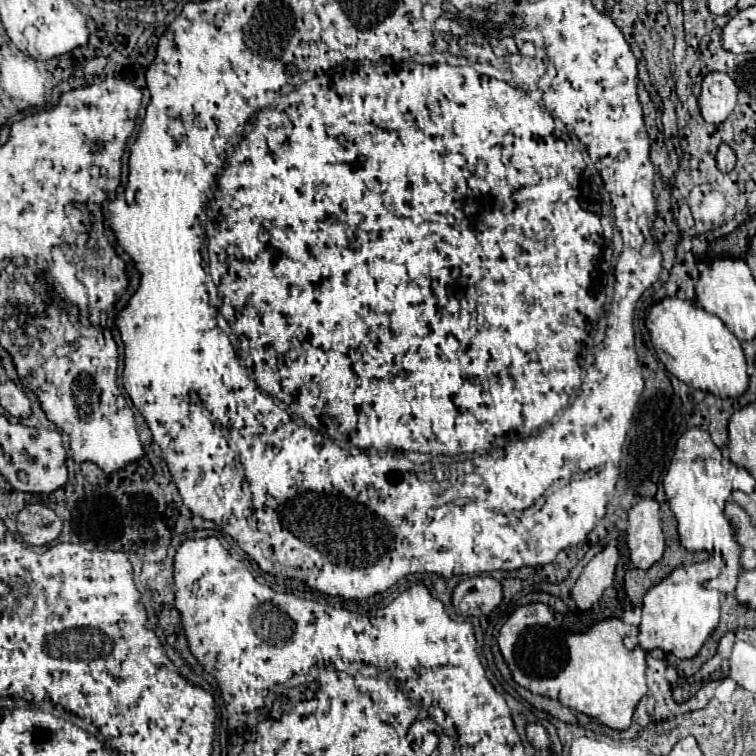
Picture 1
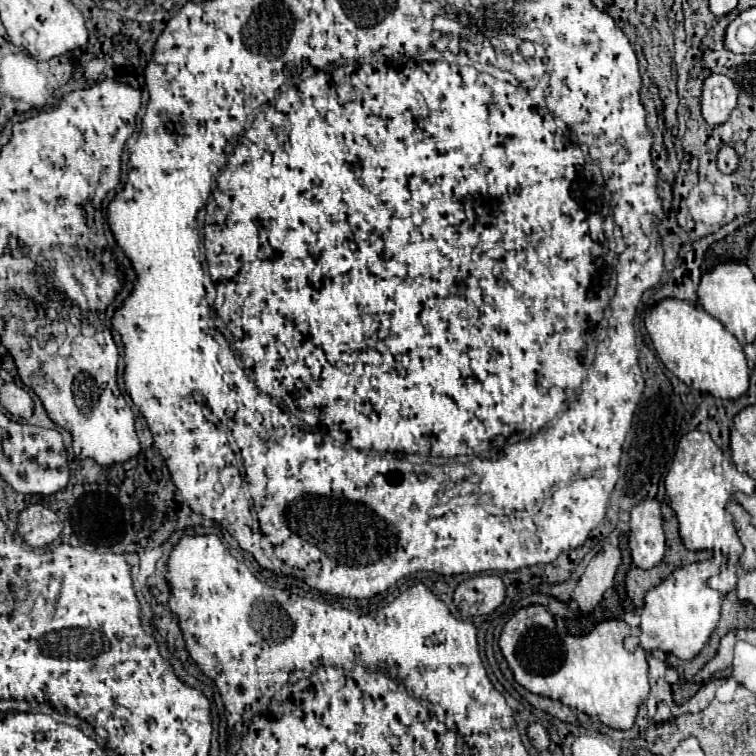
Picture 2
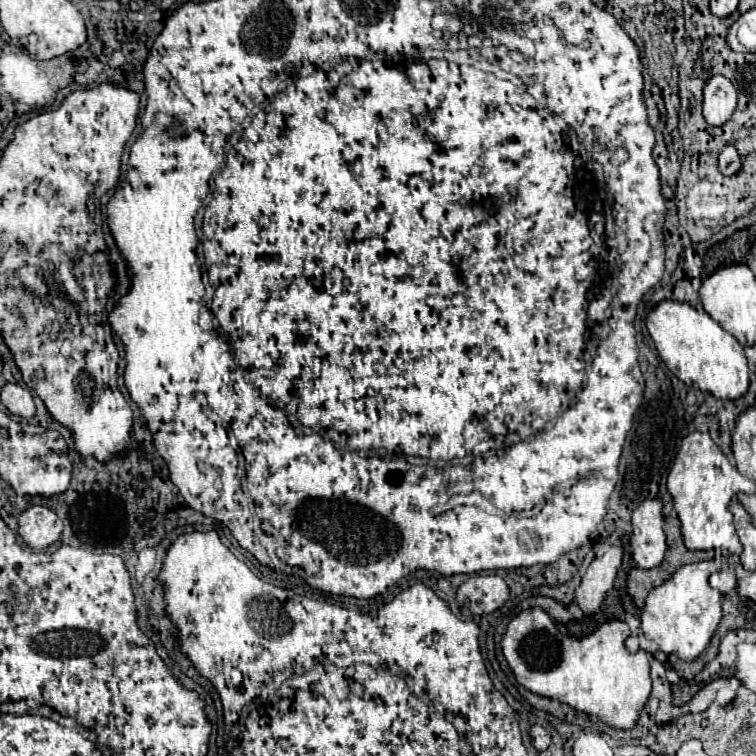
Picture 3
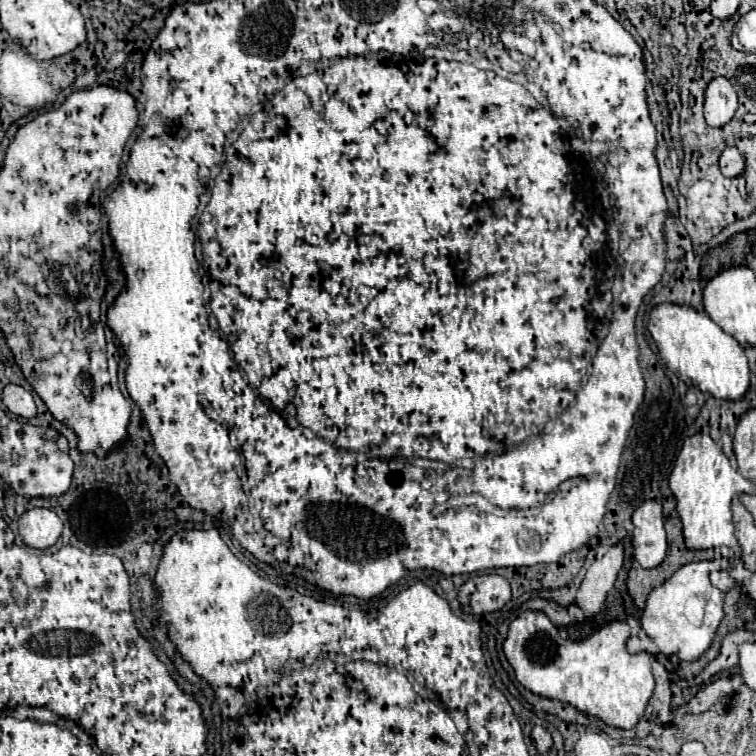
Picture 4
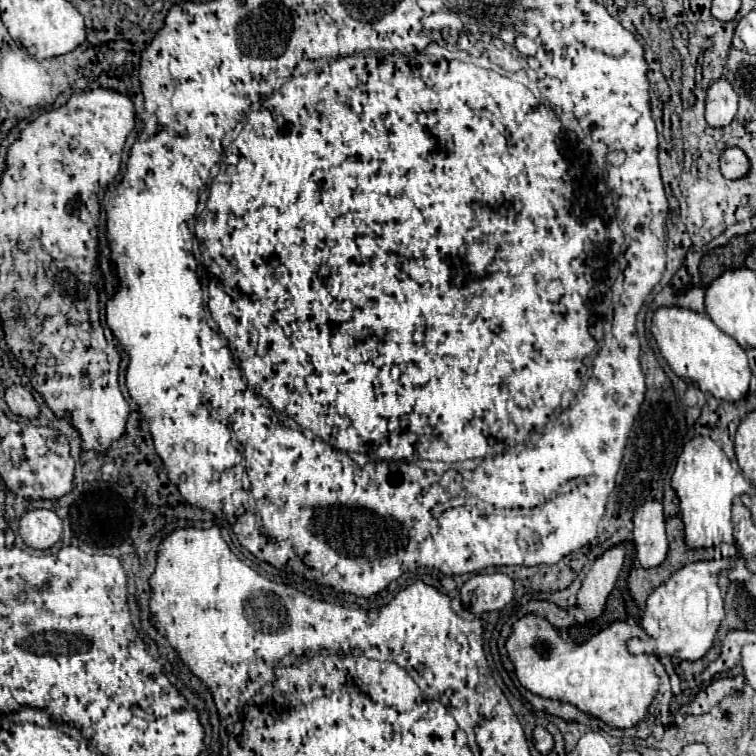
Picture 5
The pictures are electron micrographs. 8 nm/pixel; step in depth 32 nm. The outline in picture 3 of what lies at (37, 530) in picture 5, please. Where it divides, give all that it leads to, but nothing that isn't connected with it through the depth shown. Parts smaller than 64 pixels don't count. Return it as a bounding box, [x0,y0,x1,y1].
[18,506,62,550]

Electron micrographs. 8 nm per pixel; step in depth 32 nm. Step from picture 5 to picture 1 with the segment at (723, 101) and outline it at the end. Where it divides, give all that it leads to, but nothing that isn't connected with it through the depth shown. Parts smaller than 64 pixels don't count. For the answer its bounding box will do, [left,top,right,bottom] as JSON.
[698,72,738,124]

